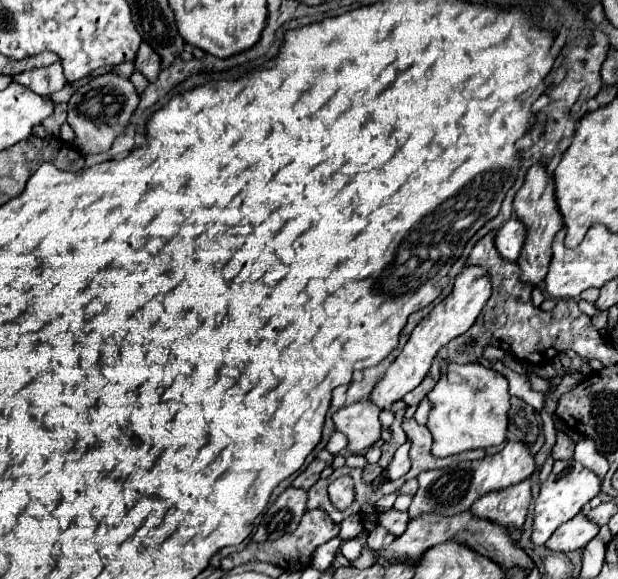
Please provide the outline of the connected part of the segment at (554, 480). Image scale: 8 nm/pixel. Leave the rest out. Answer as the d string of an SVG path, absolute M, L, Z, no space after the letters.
M556 460L550 478L540 486L540 496L536 498L532 542L544 544L560 524L574 518L582 510L582 506L588 504L600 492L602 492L602 478L596 476L592 470L584 468L576 460L570 460L570 462L568 460Z

